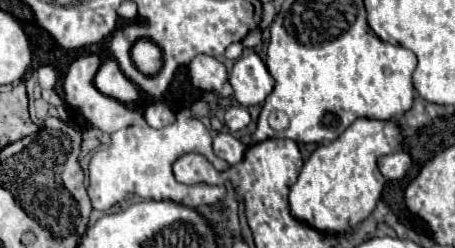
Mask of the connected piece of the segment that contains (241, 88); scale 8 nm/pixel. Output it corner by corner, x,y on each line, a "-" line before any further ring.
249,52
235,62
229,74
229,84
233,86
237,102
243,106
263,104
275,88
275,80
255,52

